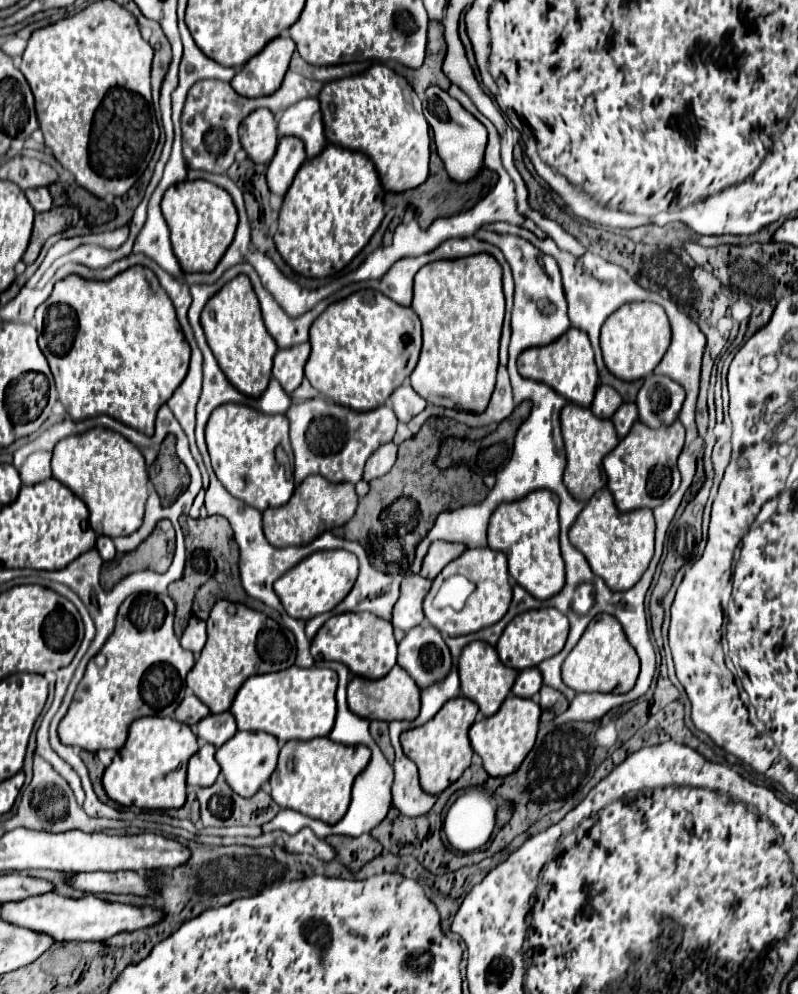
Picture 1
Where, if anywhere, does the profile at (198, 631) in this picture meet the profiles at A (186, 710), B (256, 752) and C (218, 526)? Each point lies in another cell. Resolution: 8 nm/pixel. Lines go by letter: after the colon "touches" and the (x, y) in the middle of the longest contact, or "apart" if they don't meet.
A: apart
B: apart
C: touches (198, 617)

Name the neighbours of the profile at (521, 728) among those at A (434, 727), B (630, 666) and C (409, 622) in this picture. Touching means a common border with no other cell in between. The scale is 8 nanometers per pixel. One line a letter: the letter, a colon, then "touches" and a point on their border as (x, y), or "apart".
A: touches (468, 736)
B: apart
C: apart

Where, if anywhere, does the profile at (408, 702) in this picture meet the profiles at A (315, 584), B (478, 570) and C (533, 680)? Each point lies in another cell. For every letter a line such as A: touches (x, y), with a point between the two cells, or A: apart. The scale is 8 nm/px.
A: apart
B: apart
C: apart

